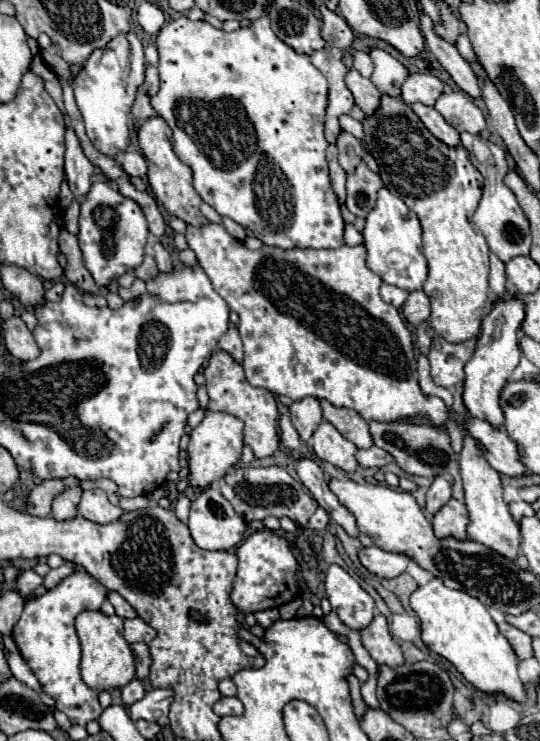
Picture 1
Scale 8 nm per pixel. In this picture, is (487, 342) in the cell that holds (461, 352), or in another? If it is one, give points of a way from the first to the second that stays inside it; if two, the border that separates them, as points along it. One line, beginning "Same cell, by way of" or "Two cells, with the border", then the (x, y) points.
Two cells, with the border (463, 394), (465, 379), (464, 367), (474, 354), (477, 338)

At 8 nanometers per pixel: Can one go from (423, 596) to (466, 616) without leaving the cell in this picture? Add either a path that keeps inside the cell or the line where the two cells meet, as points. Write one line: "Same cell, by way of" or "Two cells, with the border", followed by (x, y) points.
Same cell, by way of (440, 604)

